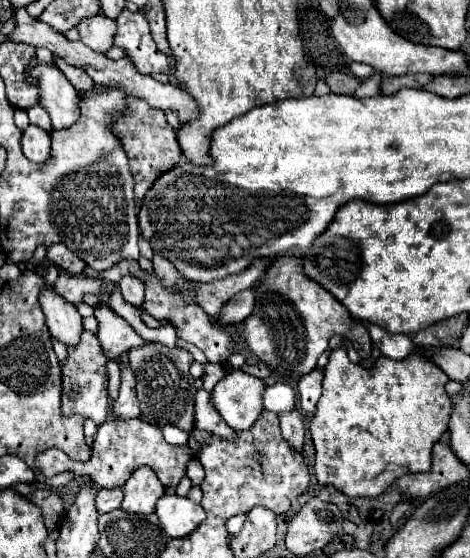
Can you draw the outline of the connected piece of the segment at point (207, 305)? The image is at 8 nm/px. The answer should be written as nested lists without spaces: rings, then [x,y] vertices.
[[[273,258],[253,260],[253,264],[239,274],[225,276],[221,280],[213,280],[213,282],[207,282],[207,284],[193,284],[197,302],[203,306],[203,310],[209,316],[217,318],[221,314],[221,306],[225,306],[231,300],[231,296],[235,296],[237,292],[253,286],[265,274],[271,260]]]

